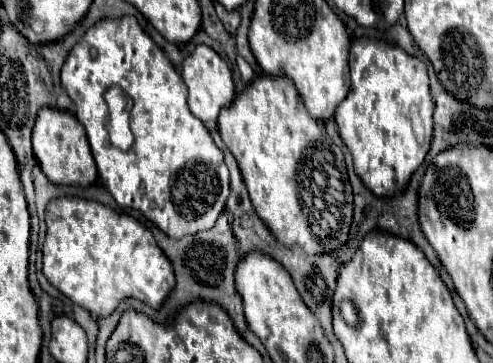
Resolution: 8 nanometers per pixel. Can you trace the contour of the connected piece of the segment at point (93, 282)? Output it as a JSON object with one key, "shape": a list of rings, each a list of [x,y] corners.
{"shape":[[[79,197],[53,199],[47,205],[47,237],[43,243],[43,275],[73,303],[87,309],[93,317],[109,317],[117,305],[129,297],[139,299],[153,309],[159,309],[169,297],[175,285],[175,273],[171,261],[161,253],[151,231],[143,227],[137,219],[115,213],[111,207],[97,201],[87,201]]]}

